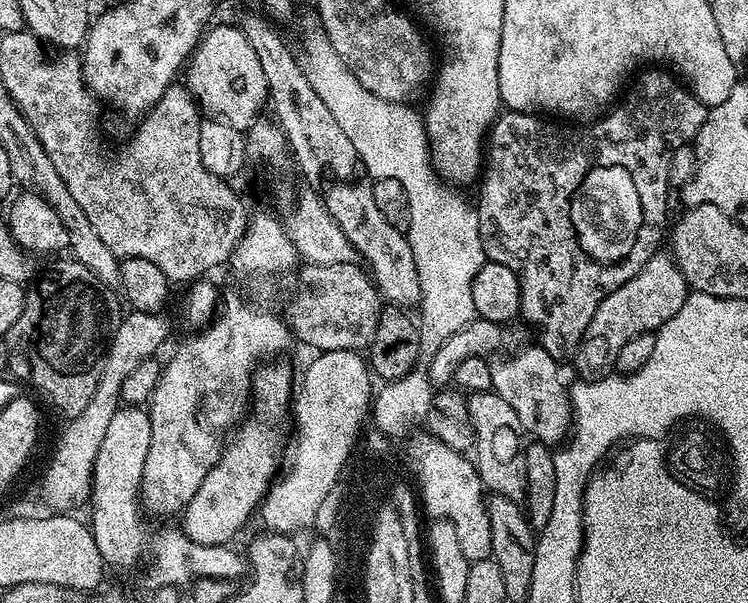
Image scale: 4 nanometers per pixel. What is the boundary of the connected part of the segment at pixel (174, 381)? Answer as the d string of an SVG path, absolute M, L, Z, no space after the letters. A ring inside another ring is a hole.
M228 292L225 296L223 293L222 303L211 323L177 346L168 365L167 362L163 365L160 381L152 392L150 407L147 409L150 418L150 450L146 453L146 466L142 466L140 483L140 503L145 513L153 512L156 516L183 513L190 498L194 498L202 482L206 482L212 467L220 461L220 431L227 424L235 425L249 411L253 372L261 362L279 357L276 356L279 352L287 350L288 336L290 340L287 323L281 317L279 320L266 305L240 292ZM204 392L216 392L216 396L210 397L204 404Z

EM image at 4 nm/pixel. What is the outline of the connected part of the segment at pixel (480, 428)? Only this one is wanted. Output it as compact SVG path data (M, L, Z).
M494 391L491 392L474 392L467 397L468 413L470 422L474 430L474 463L476 473L480 475L480 481L484 484L485 489L493 496L510 498L517 502L523 501L526 494L526 458L524 450L526 447L526 433L522 425L518 422L518 414L514 414L514 409Z

